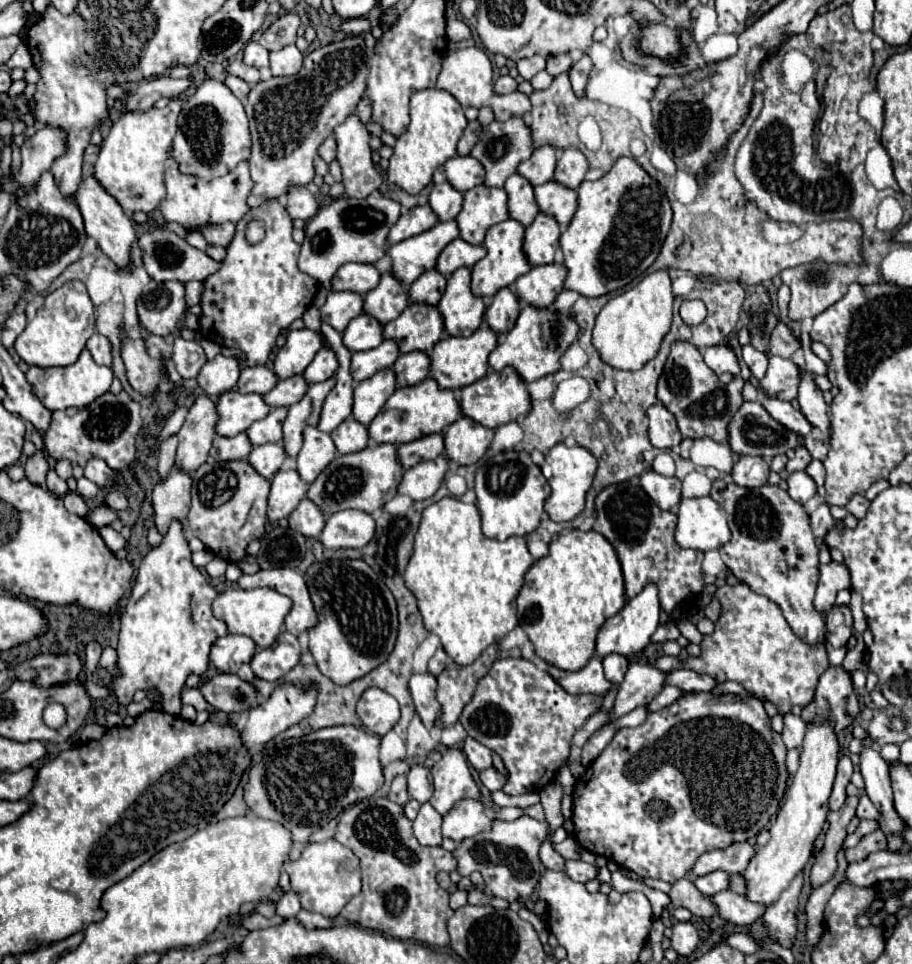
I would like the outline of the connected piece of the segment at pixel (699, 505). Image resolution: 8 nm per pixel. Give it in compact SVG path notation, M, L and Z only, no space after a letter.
M711 497L681 499L677 517L679 523L675 529L675 541L683 549L719 549L731 537L727 513Z

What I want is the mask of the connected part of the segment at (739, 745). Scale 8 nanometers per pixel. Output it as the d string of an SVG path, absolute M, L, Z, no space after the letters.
M687 693L685 697L667 705L665 709L649 713L643 725L619 729L615 733L613 741L605 747L605 751L591 763L591 767L587 767L583 779L577 779L577 789L573 793L575 839L583 849L587 849L595 855L603 855L603 857L615 861L617 865L639 873L641 877L663 879L663 881L675 883L677 879L685 877L687 871L691 871L695 859L699 855L703 855L705 851L725 849L727 845L731 845L735 841L747 841L747 839L755 837L769 823L769 819L777 813L777 807L785 793L785 783L787 783L787 775L789 775L787 767L785 767L785 755L787 755L787 747L781 741L781 735L771 729L769 717L767 717L765 709L761 707L761 701L757 701L757 699L741 701L737 695L713 697L711 693Z

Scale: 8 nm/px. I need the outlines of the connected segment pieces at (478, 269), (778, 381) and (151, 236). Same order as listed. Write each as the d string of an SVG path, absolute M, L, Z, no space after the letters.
M507 219L503 223L497 223L497 227L491 227L485 235L483 247L487 249L487 255L471 267L471 291L481 297L493 297L501 287L509 287L517 281L517 277L525 275L531 269L531 263L523 251L523 237L525 227L515 221Z
M775 355L769 359L769 369L761 379L761 385L765 387L765 391L769 391L769 395L793 401L797 397L799 383L801 383L801 369L797 363Z
M165 229L145 231L139 237L139 247L141 247L141 253L143 253L143 267L147 269L151 279L155 279L157 283L169 281L169 279L177 279L177 281L183 281L183 283L193 281L193 279L203 281L207 275L219 271L221 265L223 265L221 261L211 259L207 253L187 245L183 237L177 237L175 233L165 231Z

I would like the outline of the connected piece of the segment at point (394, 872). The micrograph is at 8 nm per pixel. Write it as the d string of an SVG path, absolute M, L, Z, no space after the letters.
M367 797L359 803L353 803L353 807L345 809L341 813L335 839L349 847L359 859L361 859L361 875L363 875L363 889L357 897L353 897L341 911L341 915L353 923L359 923L363 927L383 931L395 939L413 939L419 943L427 943L433 947L445 947L449 945L449 933L447 933L447 921L453 915L453 909L449 907L449 893L439 887L437 873L439 871L455 871L457 859L451 851L445 851L443 847L423 847L415 839L411 831L411 821L405 817L403 807L393 803L387 797Z

